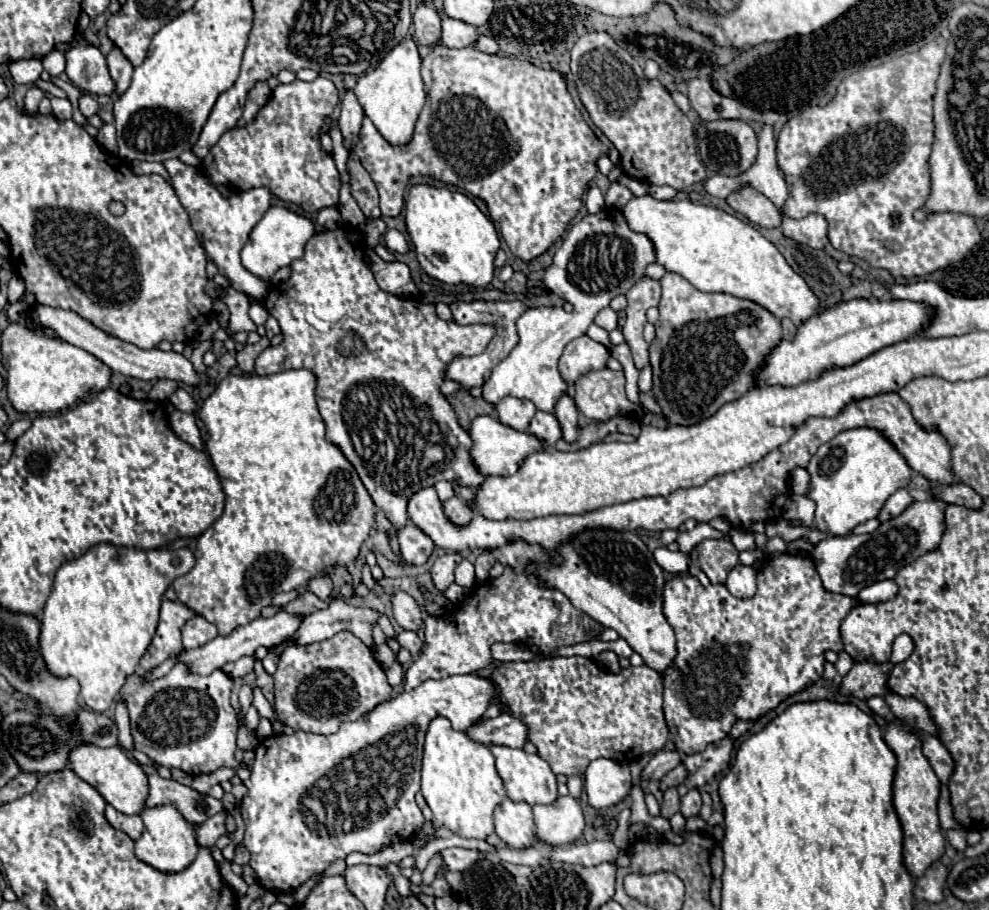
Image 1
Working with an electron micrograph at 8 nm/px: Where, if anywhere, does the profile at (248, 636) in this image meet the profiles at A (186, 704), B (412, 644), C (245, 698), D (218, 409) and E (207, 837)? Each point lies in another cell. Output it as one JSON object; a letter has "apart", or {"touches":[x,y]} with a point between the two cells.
{"A":{"touches":[196,673]},"B":"apart","C":"apart","D":{"touches":[239,626]},"E":"apart"}

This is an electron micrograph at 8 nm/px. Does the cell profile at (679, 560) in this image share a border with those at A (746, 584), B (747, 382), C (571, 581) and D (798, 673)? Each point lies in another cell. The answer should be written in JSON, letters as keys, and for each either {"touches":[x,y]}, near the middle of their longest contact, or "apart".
{"A":"apart","B":"apart","C":{"touches":[659,565]},"D":{"touches":[680,574]}}

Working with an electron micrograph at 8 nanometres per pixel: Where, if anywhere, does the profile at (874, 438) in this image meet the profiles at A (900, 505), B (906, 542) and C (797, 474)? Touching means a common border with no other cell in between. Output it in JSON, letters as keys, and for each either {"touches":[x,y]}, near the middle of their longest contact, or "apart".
{"A":{"touches":[889,497]},"B":{"touches":[839,535]},"C":{"touches":[808,481]}}

